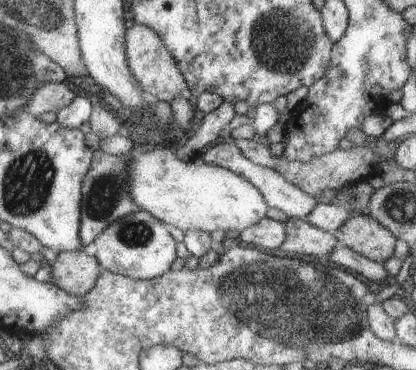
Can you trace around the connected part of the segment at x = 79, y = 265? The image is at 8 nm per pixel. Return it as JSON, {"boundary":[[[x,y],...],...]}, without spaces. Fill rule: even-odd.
{"boundary":[[[83,250],[63,251],[52,262],[51,272],[52,284],[82,297],[95,288],[102,274],[102,266],[95,257],[88,256]]]}

